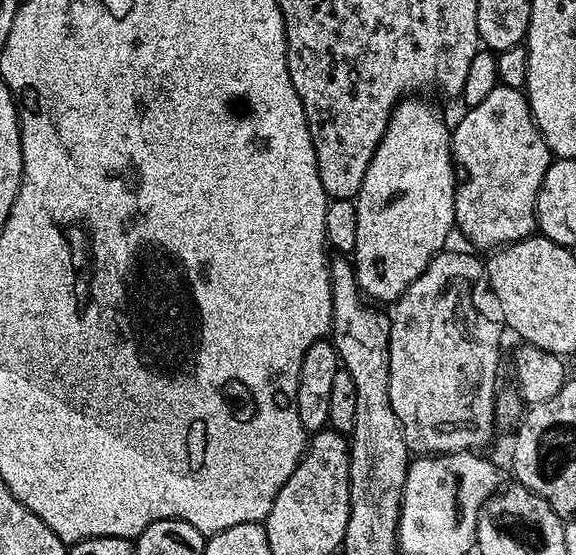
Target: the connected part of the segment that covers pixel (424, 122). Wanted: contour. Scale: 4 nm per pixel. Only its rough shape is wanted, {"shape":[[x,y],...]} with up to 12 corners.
{"shape":[[396,104],[356,196],[354,272],[395,304],[456,227],[452,131]]}

